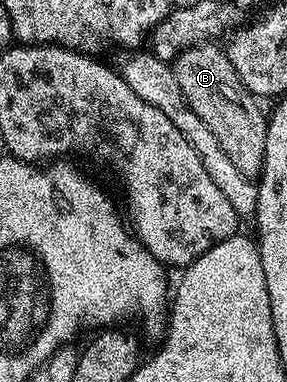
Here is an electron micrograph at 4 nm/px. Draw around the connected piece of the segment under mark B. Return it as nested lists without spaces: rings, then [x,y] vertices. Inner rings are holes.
[[[215,42],[194,44],[174,60],[173,67],[177,86],[181,86],[181,94],[185,94],[185,102],[193,114],[213,130],[217,142],[221,142],[221,150],[225,150],[233,166],[237,166],[241,174],[258,177],[263,171],[268,113],[259,109],[260,101],[241,82],[226,51]]]

